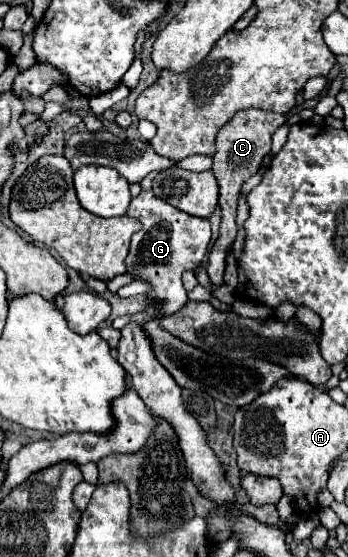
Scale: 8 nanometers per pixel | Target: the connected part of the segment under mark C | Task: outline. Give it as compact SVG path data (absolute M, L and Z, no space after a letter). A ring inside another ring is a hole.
M244 109L238 111L238 115L234 115L234 119L230 119L232 123L226 123L226 127L222 127L222 131L218 133L216 139L216 155L214 155L214 165L212 165L212 173L216 175L218 183L220 183L220 207L222 207L222 225L220 225L220 237L214 243L210 257L208 257L208 277L212 283L212 289L218 289L224 285L224 259L226 259L226 249L232 245L234 237L236 237L236 205L238 205L238 195L240 195L240 187L246 179L250 179L254 173L258 173L262 159L270 153L270 145L272 145L272 133L286 121L284 115L278 113L270 113L264 109Z

